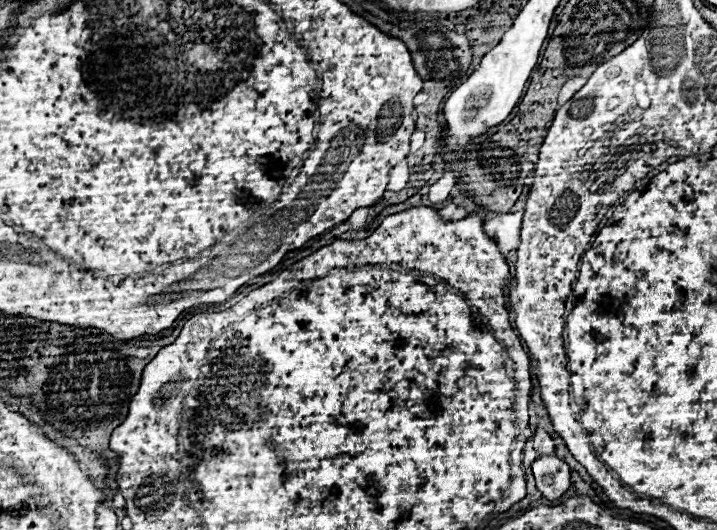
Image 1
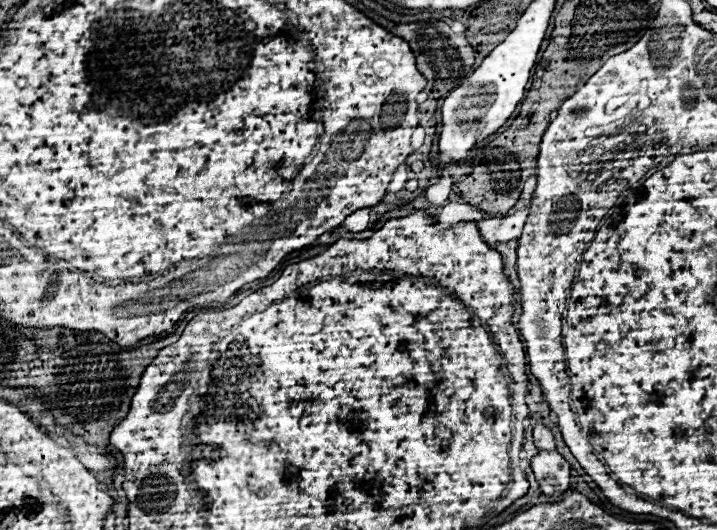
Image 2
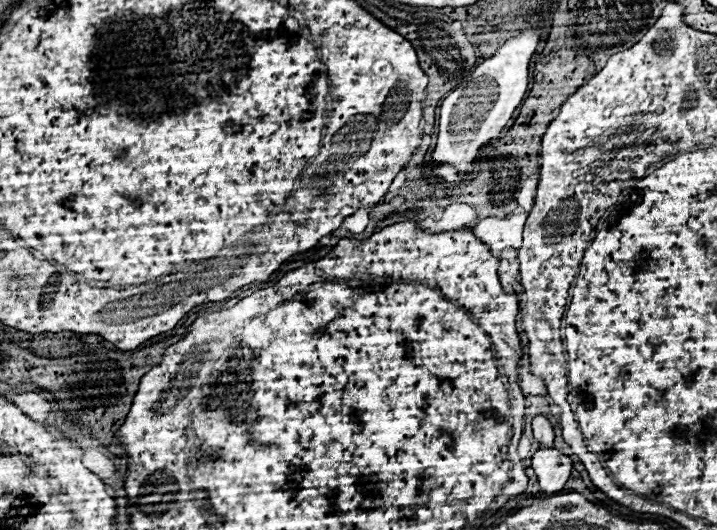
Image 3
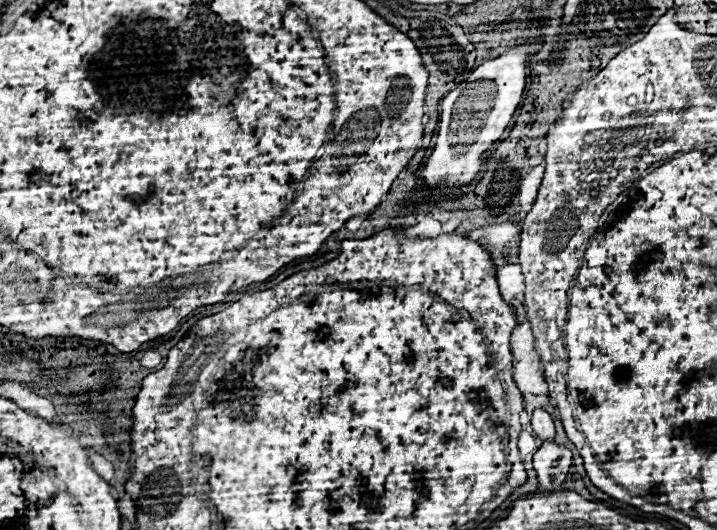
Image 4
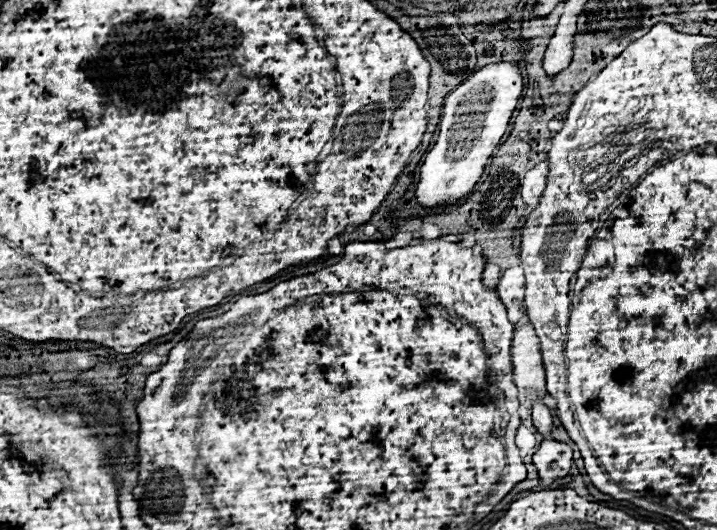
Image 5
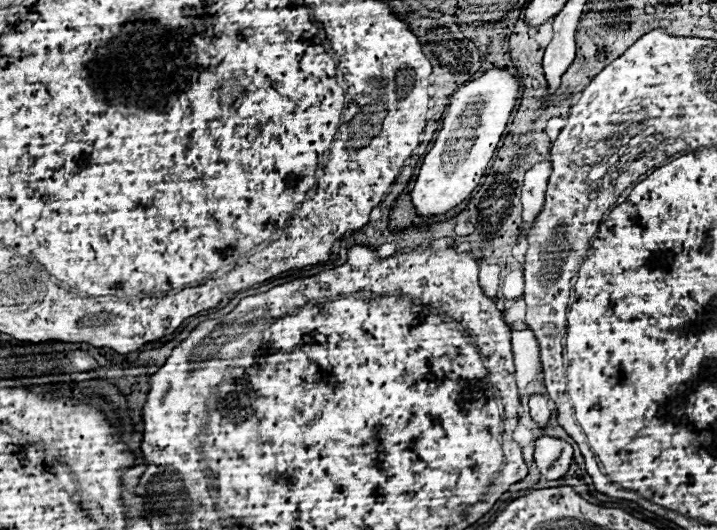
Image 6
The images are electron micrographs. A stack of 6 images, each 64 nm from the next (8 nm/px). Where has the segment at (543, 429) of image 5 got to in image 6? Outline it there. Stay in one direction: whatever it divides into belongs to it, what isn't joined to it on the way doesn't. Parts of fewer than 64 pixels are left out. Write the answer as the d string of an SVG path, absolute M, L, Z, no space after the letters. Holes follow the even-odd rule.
M540 394L530 396L530 416L536 424L546 428L548 418L550 418L550 408L548 408L548 402L544 396L540 396Z

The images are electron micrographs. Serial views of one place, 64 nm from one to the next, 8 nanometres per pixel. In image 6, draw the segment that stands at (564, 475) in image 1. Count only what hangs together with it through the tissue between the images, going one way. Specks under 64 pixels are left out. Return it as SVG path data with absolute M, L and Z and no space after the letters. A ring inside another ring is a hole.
M542 436L536 440L534 448L534 462L546 480L558 480L568 472L572 462L572 446L564 440Z

